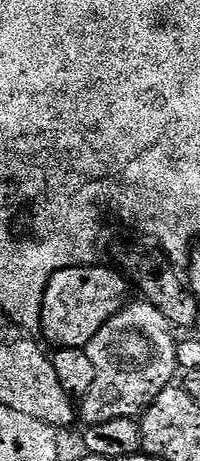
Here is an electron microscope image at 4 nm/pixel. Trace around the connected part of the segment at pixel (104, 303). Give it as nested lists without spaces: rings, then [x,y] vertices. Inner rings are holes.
[[[100,265],[62,268],[50,276],[50,284],[46,284],[42,300],[39,329],[39,333],[44,334],[45,343],[53,342],[56,348],[86,348],[98,328],[102,328],[110,316],[126,305],[129,279],[119,269],[111,270],[108,266]]]

